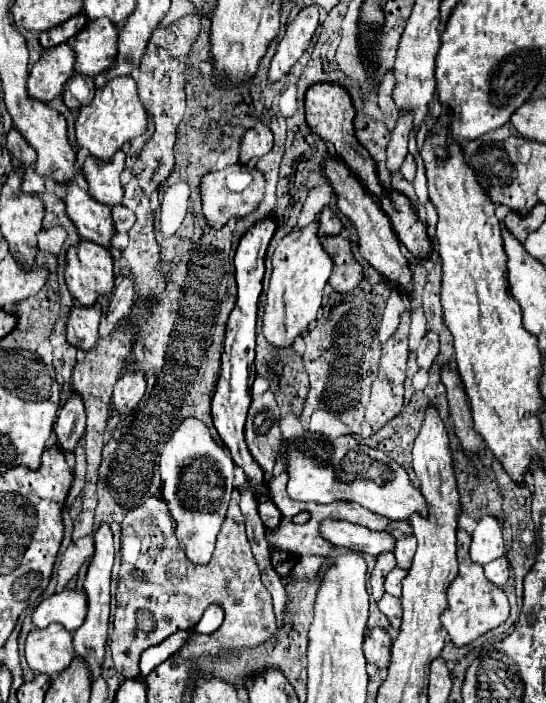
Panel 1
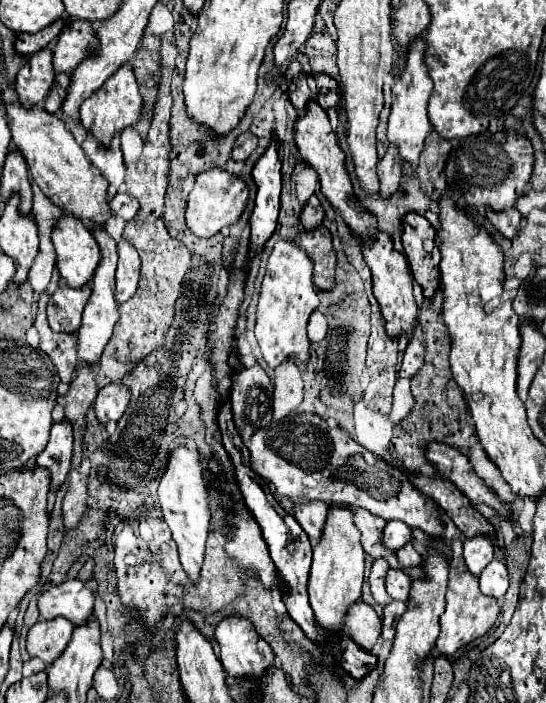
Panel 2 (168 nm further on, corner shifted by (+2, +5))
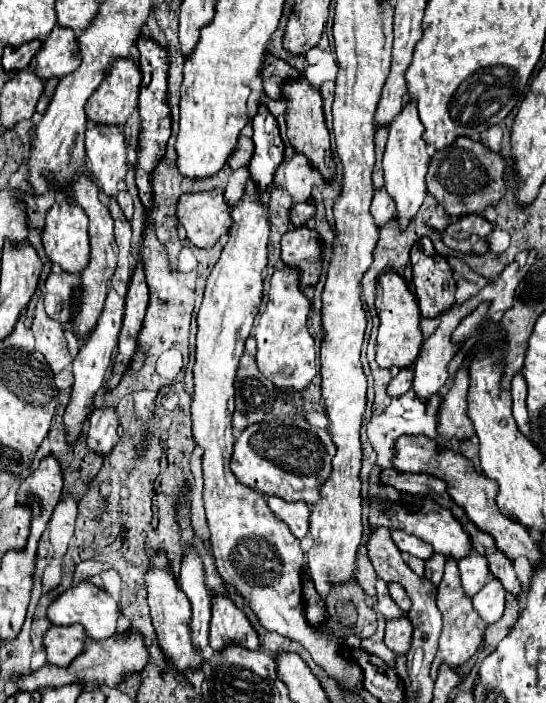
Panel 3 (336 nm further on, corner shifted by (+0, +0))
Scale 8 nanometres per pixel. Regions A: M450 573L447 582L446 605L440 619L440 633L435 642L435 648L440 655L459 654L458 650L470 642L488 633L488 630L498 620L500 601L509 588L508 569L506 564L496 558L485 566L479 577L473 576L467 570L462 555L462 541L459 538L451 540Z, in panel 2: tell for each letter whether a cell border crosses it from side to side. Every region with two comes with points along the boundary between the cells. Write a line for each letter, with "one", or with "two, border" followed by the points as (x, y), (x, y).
A: two, border (478, 577), (478, 588), (485, 595), (494, 597), (499, 601)

